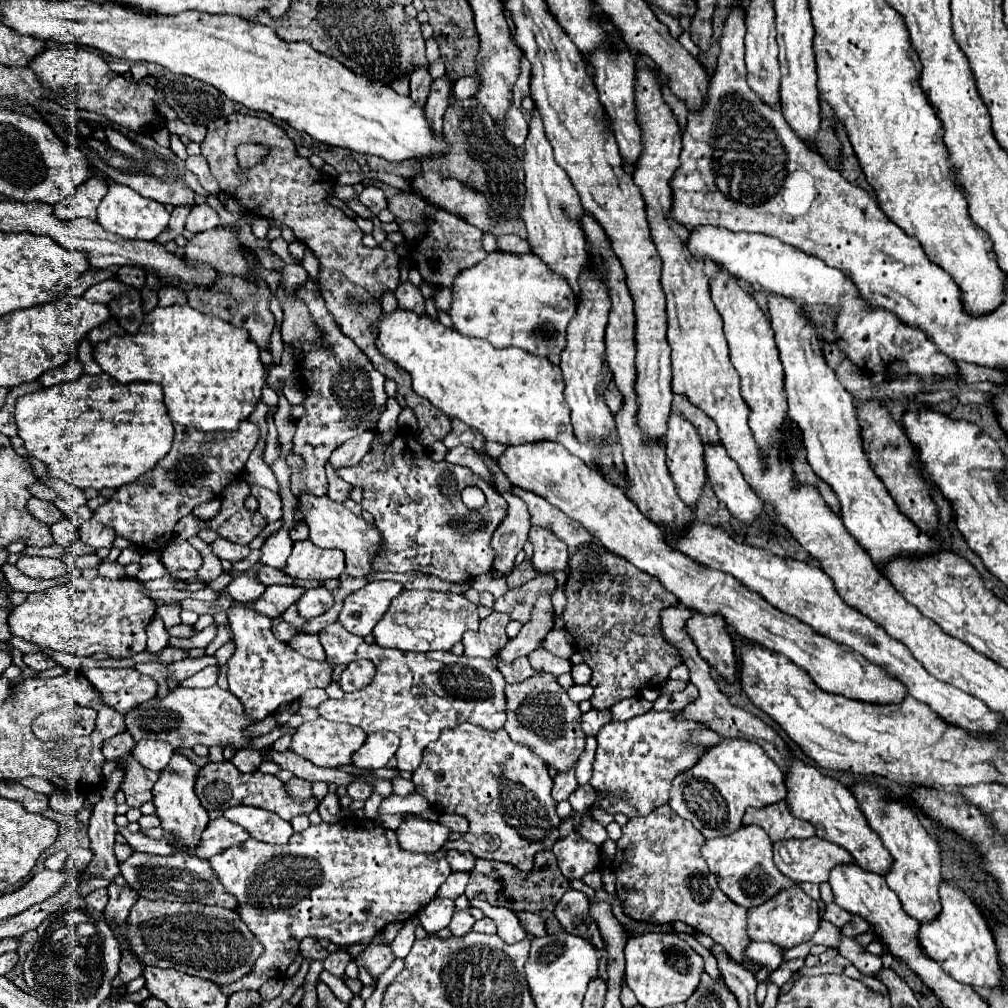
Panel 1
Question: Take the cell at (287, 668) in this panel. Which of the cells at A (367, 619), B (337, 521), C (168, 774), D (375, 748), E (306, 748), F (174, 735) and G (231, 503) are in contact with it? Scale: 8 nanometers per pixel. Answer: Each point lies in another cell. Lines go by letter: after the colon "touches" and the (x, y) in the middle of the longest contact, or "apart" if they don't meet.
A: apart
B: touches (276, 637)
C: apart
D: apart
E: apart
F: touches (241, 705)
G: apart

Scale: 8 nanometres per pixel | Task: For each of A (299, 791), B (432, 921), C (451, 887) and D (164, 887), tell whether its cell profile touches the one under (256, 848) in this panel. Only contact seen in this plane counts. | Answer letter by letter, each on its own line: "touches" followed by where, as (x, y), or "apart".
A: apart
B: touches (425, 905)
C: touches (442, 883)
D: touches (222, 885)

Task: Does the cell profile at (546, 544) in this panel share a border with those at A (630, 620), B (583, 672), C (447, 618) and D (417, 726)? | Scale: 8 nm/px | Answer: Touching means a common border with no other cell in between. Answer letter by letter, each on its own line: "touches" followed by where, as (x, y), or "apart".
A: touches (567, 561)
B: apart
C: apart
D: apart

